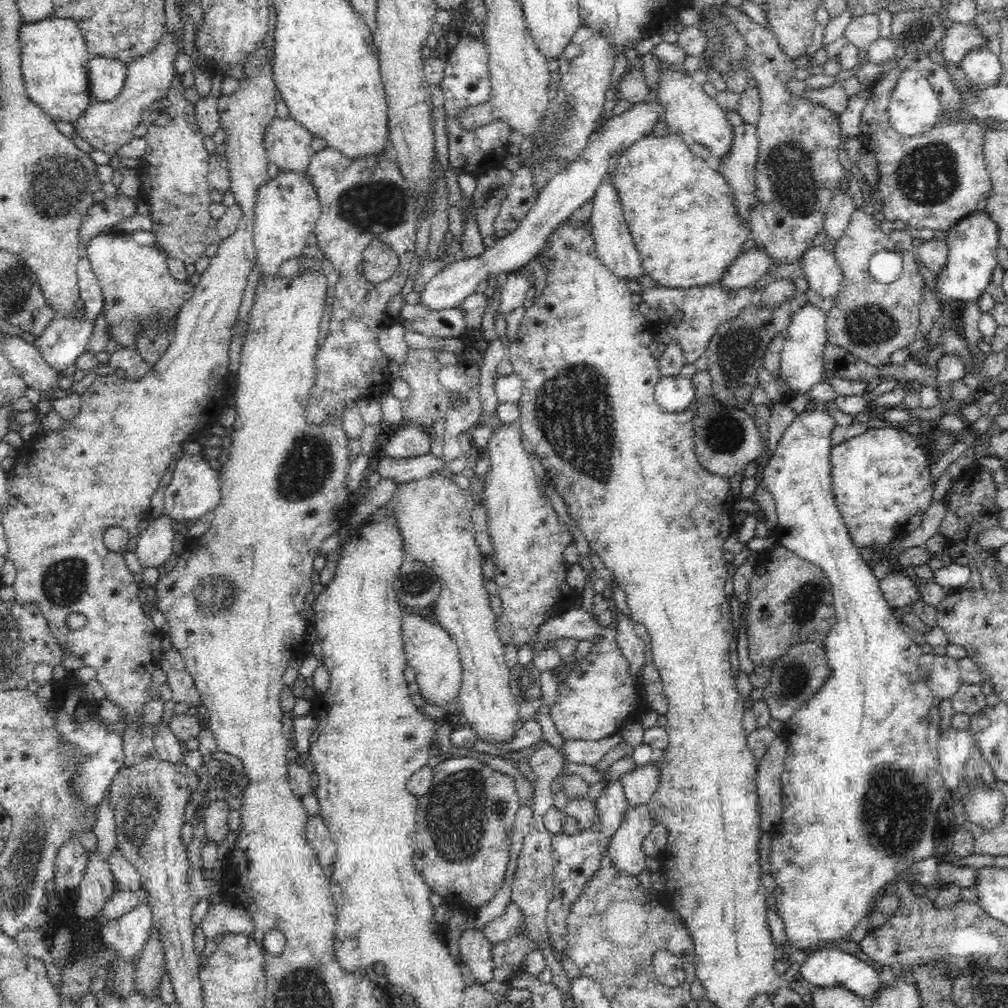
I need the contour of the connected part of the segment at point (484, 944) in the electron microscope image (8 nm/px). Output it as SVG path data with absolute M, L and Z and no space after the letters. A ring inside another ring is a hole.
M467 929L459 939L461 958L472 971L472 976L484 984L493 978L494 965L492 964L492 942L479 929Z

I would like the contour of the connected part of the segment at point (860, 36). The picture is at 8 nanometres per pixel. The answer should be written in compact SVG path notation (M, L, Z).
M877 13L853 17L847 25L844 36L850 41L849 44L864 53L876 40L879 40L878 30L885 23L885 17Z

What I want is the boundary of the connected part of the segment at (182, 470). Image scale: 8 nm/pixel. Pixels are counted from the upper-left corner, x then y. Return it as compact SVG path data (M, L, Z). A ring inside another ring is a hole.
M183 453L176 463L171 483L165 491L165 514L171 520L179 522L196 521L209 517L220 502L222 496L219 471L210 467L202 454Z

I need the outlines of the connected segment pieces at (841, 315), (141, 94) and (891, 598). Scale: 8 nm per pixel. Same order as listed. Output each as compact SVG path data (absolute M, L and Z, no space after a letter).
M856 209L847 224L844 236L835 244L836 261L844 274L844 283L841 294L834 301L834 306L827 314L827 342L838 345L842 349L850 351L858 359L867 362L871 366L882 367L889 363L890 355L900 348L904 348L910 342L917 340L919 336L919 316L920 304L922 304L922 292L926 287L923 276L920 275L914 251L902 250L900 252L903 259L903 272L900 278L891 284L877 282L869 274L869 261L874 254L880 251L894 251L895 244L889 240L889 234L884 234L880 228L880 223L866 215L861 209Z
M164 34L152 52L131 62L127 66L126 82L122 92L110 102L94 101L89 108L86 108L82 118L72 122L77 136L88 141L94 150L111 154L128 144L135 137L134 128L142 124L143 112L146 108L161 99L170 85L176 82L174 70L180 48L182 48L182 40L178 40L172 34Z
M908 571L888 573L879 581L883 597L892 609L913 605L919 599L919 589Z

